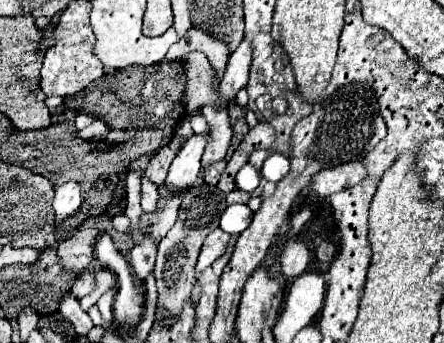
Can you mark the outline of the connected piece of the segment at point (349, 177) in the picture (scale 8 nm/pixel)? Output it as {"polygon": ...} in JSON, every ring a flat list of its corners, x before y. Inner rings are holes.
{"polygon":[[350,161,346,165,338,165,314,175,312,191,318,197,328,197,342,189,358,185,364,177,366,177,366,167,362,165,362,161]]}

